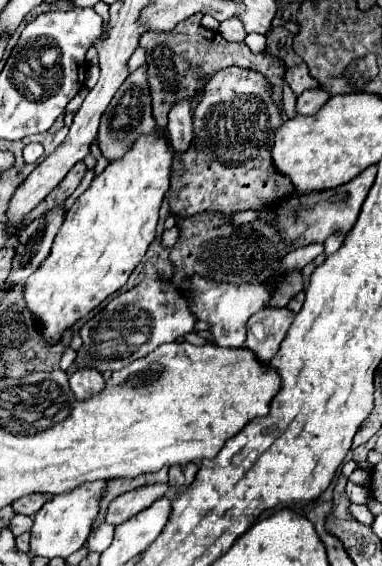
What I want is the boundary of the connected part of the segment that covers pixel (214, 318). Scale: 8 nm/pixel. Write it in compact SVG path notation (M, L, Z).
M193 280L195 294L189 302L191 312L199 318L205 320L211 326L211 334L215 338L215 344L225 346L225 348L239 348L245 342L245 324L251 314L267 306L267 300L271 298L271 284L245 284L243 288L235 288L233 284L203 284L203 280Z

